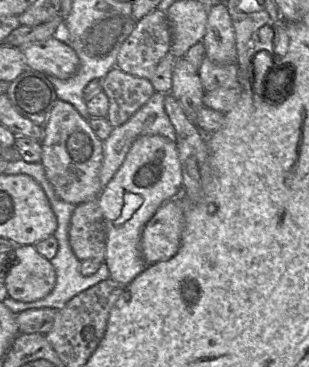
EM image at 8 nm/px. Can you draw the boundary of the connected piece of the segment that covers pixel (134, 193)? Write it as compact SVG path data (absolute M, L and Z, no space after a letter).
M161 135L137 138L124 162L98 196L106 224L105 263L110 278L127 286L146 268L141 253L143 228L166 201L182 197L182 171L176 142Z

